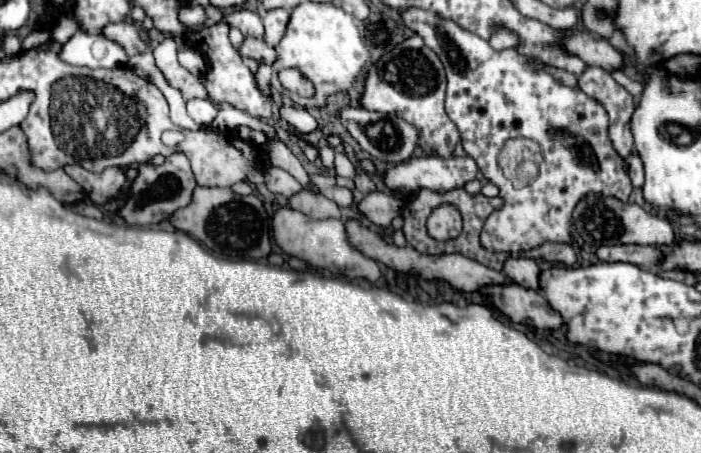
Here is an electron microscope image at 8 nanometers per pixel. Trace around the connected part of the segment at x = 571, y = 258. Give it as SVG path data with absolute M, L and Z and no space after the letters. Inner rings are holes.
M545 243L541 247L535 247L527 253L523 253L527 257L545 257L549 261L559 261L559 263L565 263L565 265L573 265L575 263L575 251L571 249L571 245L567 243Z

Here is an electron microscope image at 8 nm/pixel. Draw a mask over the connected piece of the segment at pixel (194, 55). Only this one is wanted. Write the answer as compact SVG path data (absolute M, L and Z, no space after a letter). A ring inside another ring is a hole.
M185 47L185 49L179 49L179 63L191 71L193 75L199 75L203 77L203 73L207 73L207 63L203 59L203 55L193 49L193 47Z

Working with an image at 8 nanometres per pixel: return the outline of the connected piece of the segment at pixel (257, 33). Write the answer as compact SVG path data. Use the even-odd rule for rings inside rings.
M239 9L231 15L227 15L223 21L237 27L245 37L263 37L263 21L261 21L259 13Z

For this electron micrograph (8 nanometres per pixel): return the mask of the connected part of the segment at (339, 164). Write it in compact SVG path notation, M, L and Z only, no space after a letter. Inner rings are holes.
M337 151L337 155L335 155L335 171L337 171L339 177L349 177L349 179L353 179L357 169L355 169L355 165L351 163L351 159L349 159L343 151Z

